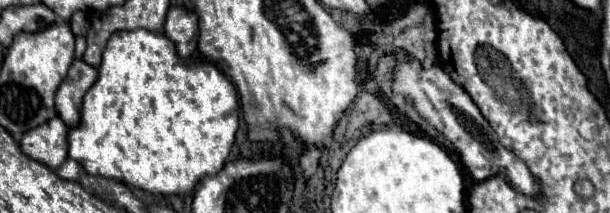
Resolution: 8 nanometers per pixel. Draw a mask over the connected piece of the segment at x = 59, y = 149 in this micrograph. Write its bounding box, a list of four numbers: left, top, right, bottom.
[20,116,68,170]

